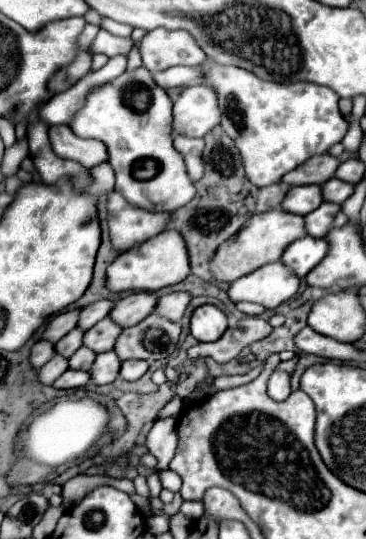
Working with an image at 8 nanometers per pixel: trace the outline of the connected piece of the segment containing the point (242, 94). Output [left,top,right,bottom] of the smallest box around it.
[202,63,348,187]

